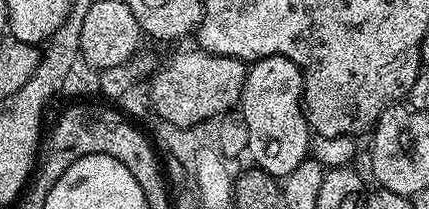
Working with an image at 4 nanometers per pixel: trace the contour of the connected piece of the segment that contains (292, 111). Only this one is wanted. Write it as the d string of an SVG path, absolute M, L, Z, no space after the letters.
M282 55L263 57L248 65L244 90L239 108L246 119L249 131L247 156L252 156L257 166L270 176L283 179L308 156L310 121L302 104L304 76L290 59Z

